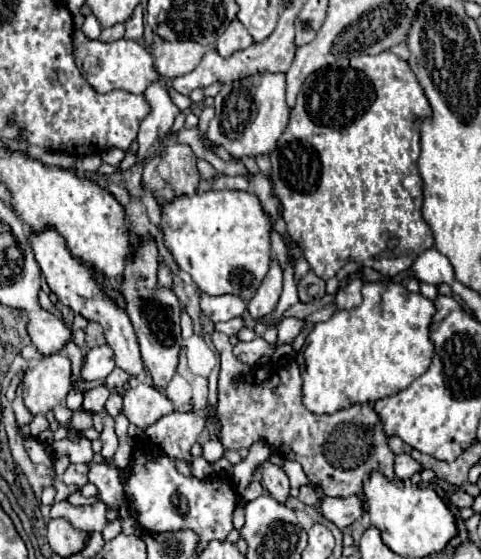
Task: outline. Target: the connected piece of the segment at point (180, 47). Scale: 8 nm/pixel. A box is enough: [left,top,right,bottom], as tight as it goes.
[147,36,207,80]

